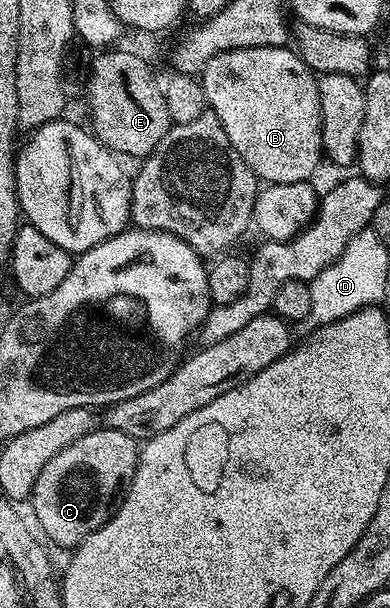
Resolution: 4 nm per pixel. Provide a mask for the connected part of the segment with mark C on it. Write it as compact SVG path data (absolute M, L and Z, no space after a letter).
M106 426L86 433L86 437L78 437L78 441L66 445L62 453L54 453L54 457L46 461L42 473L38 473L38 481L34 481L34 489L30 496L32 511L36 514L36 523L44 530L43 538L49 544L52 542L60 547L74 549L86 536L98 530L111 517L117 506L118 496L127 488L128 482L132 479L137 454L137 440Z

